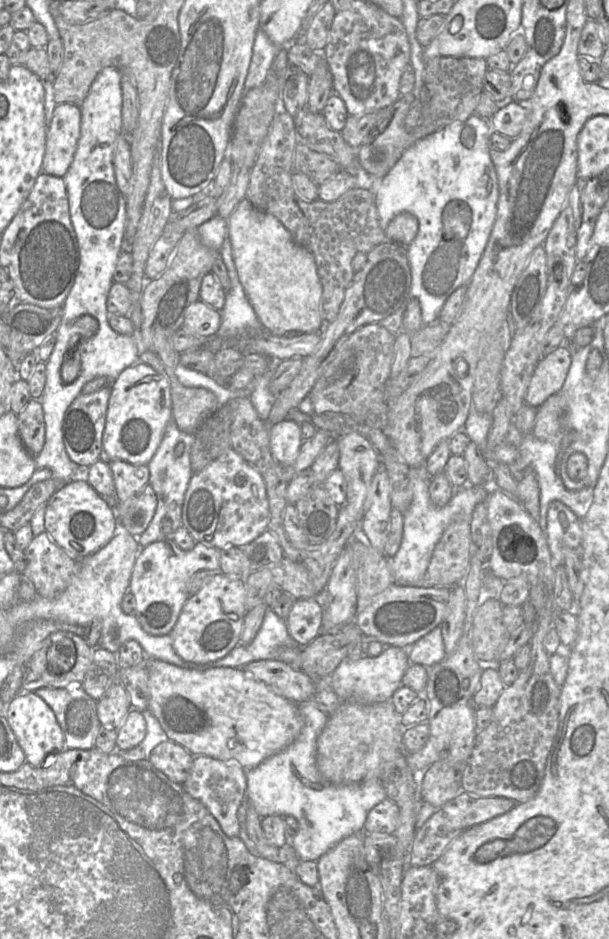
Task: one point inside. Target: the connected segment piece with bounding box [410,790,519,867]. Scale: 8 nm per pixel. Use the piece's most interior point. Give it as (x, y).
(464, 811)

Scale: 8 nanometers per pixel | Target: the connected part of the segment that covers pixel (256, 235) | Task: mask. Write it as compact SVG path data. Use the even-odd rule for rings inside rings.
M246 197L239 202L227 219L227 226L239 280L267 334L296 336L321 331L325 324L320 314L322 285L313 254L296 243L276 217L255 208Z

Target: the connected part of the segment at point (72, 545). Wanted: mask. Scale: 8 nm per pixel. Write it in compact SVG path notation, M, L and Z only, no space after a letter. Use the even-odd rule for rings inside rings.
M71 480L61 485L47 502L44 526L50 538L78 561L97 552L112 539L117 526L117 513L87 480Z

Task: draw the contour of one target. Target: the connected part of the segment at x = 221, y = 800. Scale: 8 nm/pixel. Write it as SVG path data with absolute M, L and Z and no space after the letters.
M195 756L188 778L181 784L187 793L208 809L217 820L223 833L228 837L239 835L238 810L243 801L247 800L246 771L246 769L233 762L221 761L208 756Z

